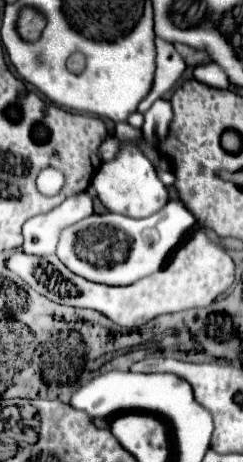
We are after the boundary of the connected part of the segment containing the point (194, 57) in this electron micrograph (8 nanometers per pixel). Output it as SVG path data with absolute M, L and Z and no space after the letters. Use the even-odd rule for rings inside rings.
M176 43L174 47L182 55L182 59L186 61L186 65L190 65L190 67L198 67L198 65L204 65L204 63L210 63L212 61L208 53L198 51L194 47L188 47L188 45L182 45L182 43Z

